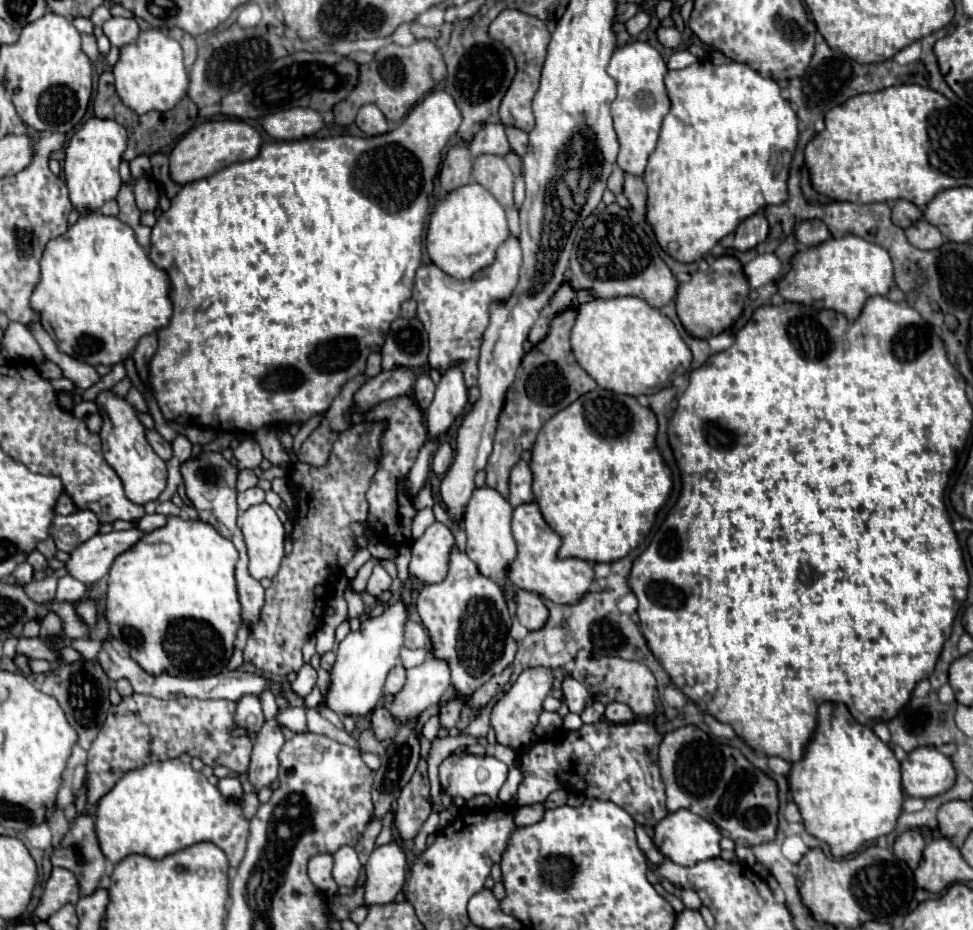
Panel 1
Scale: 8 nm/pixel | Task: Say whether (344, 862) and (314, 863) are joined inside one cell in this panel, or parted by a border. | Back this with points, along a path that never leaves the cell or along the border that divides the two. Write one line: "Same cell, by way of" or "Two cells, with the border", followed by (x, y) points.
Two cells, with the border (333, 853), (334, 866), (332, 875), (335, 879), (335, 882), (340, 887)

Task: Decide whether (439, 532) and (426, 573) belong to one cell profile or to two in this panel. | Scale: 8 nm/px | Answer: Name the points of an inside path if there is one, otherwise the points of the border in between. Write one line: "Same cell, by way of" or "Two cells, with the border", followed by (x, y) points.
Same cell, by way of (439, 552)

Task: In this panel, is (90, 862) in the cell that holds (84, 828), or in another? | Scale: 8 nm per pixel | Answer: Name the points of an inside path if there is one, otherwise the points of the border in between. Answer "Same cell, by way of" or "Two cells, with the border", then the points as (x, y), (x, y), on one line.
Same cell, by way of (89, 844)

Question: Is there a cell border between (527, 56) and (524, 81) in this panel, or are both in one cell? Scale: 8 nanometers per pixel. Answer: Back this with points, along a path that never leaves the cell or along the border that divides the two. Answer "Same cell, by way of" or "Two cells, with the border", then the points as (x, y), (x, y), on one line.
Same cell, by way of (532, 72)

